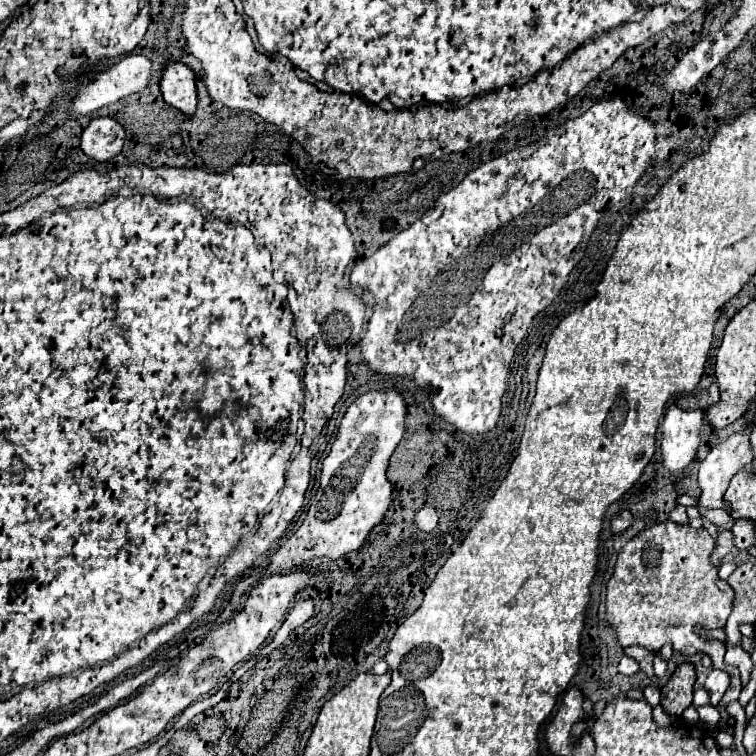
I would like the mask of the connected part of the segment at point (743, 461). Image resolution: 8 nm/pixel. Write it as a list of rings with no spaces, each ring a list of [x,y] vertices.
[[[746,428],[730,434],[716,448],[712,448],[710,454],[700,462],[698,482],[700,482],[702,494],[698,504],[702,508],[726,510],[728,502],[724,502],[724,490],[728,488],[728,482],[736,472],[740,472],[752,460],[754,456],[750,450]]]

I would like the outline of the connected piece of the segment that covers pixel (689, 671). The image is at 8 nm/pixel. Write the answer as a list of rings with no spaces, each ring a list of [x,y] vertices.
[[[680,664],[666,686],[660,690],[660,706],[668,716],[682,716],[682,712],[692,704],[692,686],[696,672],[692,664]]]

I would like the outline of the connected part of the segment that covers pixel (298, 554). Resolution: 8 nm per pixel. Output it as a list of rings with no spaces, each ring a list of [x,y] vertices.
[[[372,390],[350,404],[340,422],[332,450],[322,464],[320,488],[310,500],[304,524],[274,552],[264,574],[294,572],[298,568],[308,568],[314,562],[322,562],[324,558],[338,560],[360,548],[362,540],[380,524],[392,502],[392,484],[386,478],[386,470],[388,460],[404,434],[404,416],[406,406],[396,390]]]

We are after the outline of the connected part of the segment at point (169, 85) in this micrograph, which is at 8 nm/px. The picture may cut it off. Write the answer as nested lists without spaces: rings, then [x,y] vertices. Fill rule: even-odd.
[[[170,62],[162,74],[160,88],[164,100],[174,108],[182,110],[188,116],[196,114],[198,96],[196,96],[196,74],[178,62]]]

